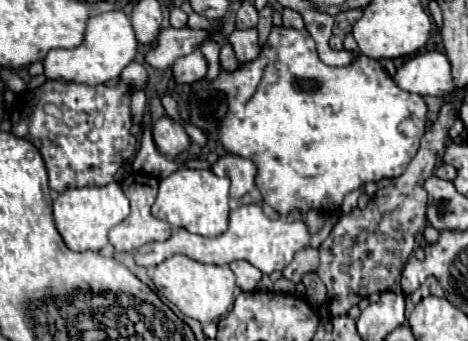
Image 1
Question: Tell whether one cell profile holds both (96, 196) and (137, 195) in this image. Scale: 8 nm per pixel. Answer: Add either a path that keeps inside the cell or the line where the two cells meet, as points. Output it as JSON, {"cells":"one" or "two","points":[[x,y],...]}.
{"cells":"two","points":[[110,247],[108,241],[110,229],[124,221],[130,214],[128,198],[124,195],[118,179]]}

